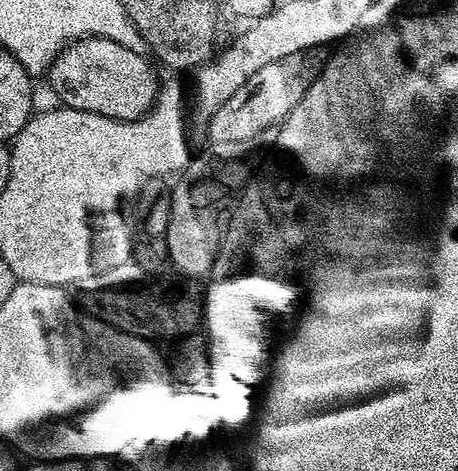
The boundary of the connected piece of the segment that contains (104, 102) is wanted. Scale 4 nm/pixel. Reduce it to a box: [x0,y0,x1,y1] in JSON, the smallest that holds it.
[48,36,160,120]

